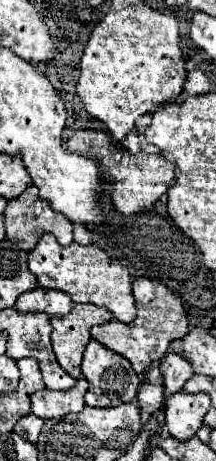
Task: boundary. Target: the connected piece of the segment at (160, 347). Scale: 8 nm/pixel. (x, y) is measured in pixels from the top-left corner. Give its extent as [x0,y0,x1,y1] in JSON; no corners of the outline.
[91,278,189,374]

